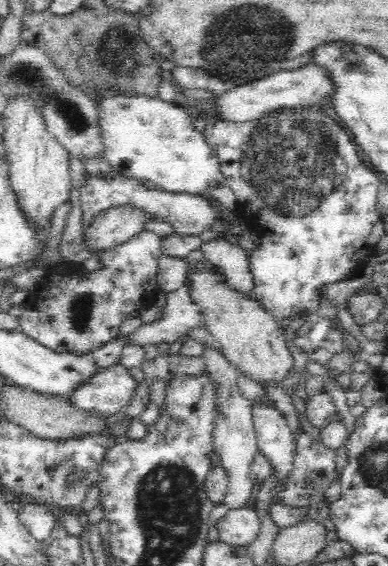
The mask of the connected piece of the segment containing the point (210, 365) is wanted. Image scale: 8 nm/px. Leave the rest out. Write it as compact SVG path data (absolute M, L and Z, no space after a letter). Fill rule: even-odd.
M206 343L201 358L206 363L205 373L208 374L214 386L214 423L212 428L212 442L214 451L220 458L222 467L226 469L228 487L224 505L228 509L246 507L254 481L250 479L250 464L258 454L255 427L253 426L252 402L244 398L238 387L238 371L230 360L222 355L214 345Z

